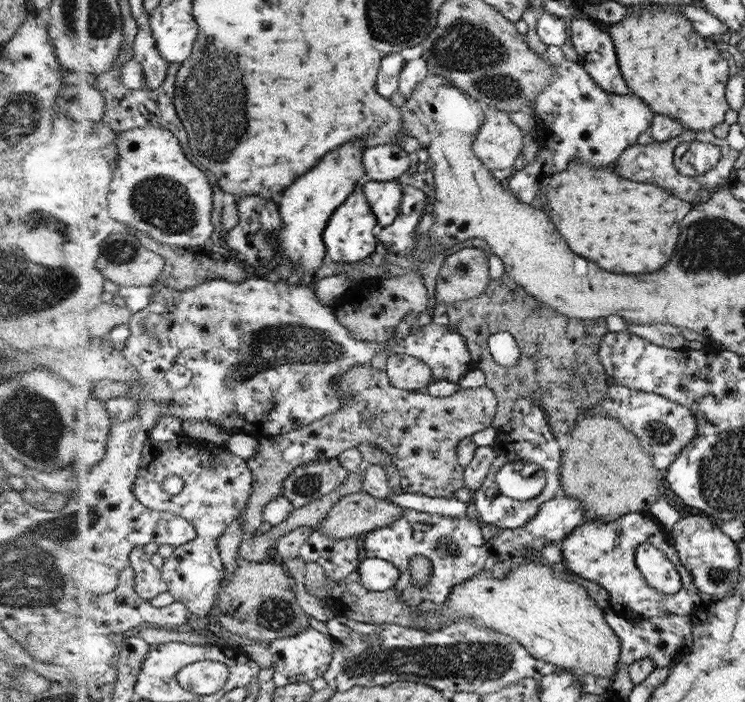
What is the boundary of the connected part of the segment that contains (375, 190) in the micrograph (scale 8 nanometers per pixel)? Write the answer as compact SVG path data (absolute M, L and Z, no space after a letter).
M365 180L362 187L377 217L378 228L392 225L400 212L401 200L404 196L401 185L396 181Z

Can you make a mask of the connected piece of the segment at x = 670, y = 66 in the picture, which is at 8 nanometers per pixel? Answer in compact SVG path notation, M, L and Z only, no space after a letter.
M646 3L632 5L634 11L623 21L610 25L607 33L613 35L621 63L622 76L634 95L653 107L656 115L668 115L677 118L684 130L710 131L724 122L728 112L728 101L724 88L728 82L728 62L716 50L714 40L701 35L678 9Z

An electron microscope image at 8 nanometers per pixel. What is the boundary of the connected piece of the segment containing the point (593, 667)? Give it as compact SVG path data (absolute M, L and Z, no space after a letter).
M538 560L530 561L517 566L504 578L496 578L493 570L486 567L485 572L480 572L477 576L452 588L444 605L424 601L420 607L422 611L442 610L446 626L463 618L473 618L479 624L489 626L491 630L516 639L535 659L549 662L558 669L568 669L584 675L598 675L612 680L617 673L621 658L619 635L608 621L604 620L604 612L588 596L586 588L566 579L561 570L556 568L552 570L550 564L544 566L544 564L538 564Z

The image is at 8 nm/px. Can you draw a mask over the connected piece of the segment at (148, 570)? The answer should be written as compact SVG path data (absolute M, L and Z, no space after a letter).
M143 547L134 548L130 560L136 570L136 590L143 599L152 600L164 592L169 592L170 584L164 580L163 571L158 572Z

